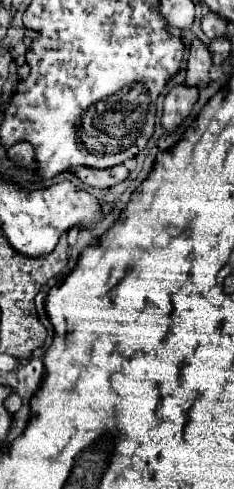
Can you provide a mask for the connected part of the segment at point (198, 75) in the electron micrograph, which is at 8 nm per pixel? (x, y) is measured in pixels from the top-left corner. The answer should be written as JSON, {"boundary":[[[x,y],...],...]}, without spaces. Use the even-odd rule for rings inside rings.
{"boundary":[[[195,39],[191,49],[189,49],[185,85],[187,87],[207,85],[211,81],[209,79],[209,69],[211,69],[211,53],[207,51],[207,47],[199,39]]]}

